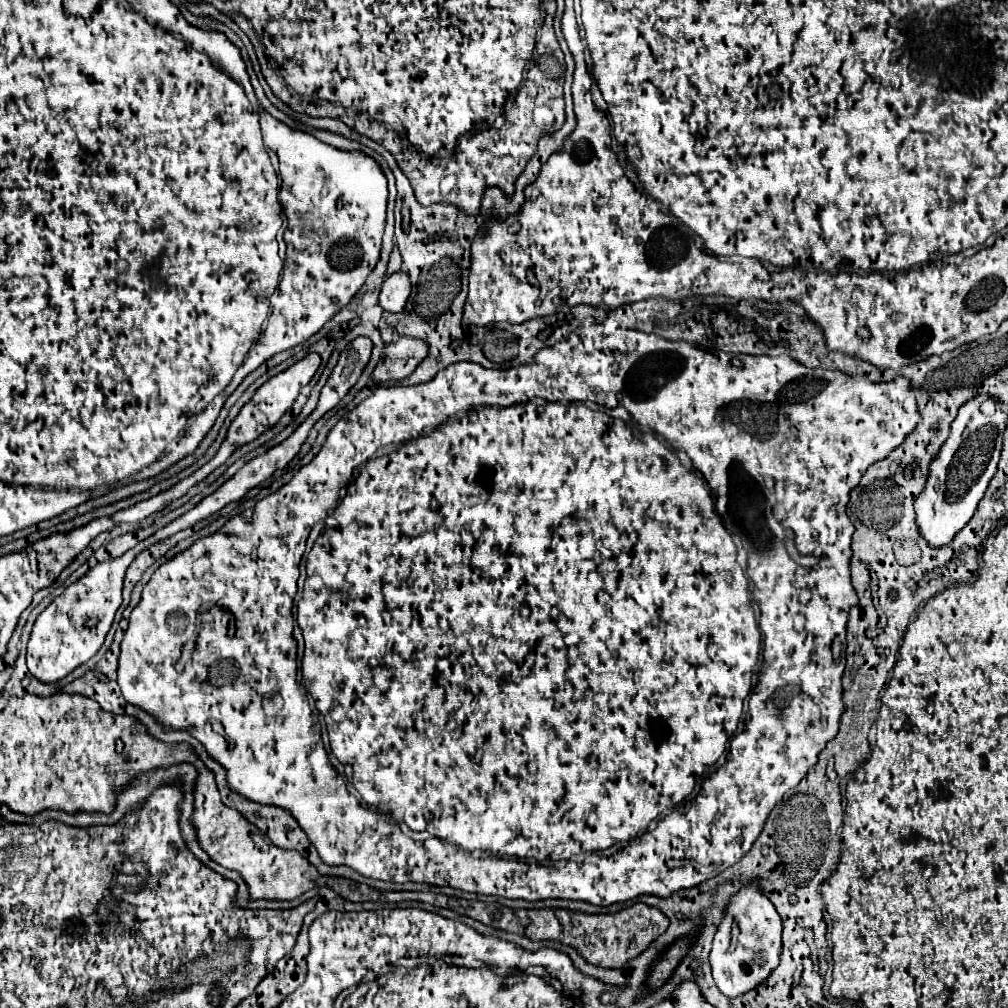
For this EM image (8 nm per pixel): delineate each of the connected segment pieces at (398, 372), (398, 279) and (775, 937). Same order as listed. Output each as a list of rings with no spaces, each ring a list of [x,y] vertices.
[[[399,337],[395,343],[389,343],[383,349],[383,355],[373,371],[373,381],[401,381],[409,377],[415,367],[427,357],[429,345],[415,337]]]
[[[405,271],[389,275],[381,289],[379,305],[391,313],[401,313],[405,309],[407,299],[409,299],[409,275]]]
[[[757,881],[741,887],[741,891],[731,897],[731,905],[715,933],[709,957],[713,979],[727,997],[737,997],[759,987],[769,979],[773,969],[777,969],[781,955],[781,929],[781,917],[775,913],[773,903],[761,893]]]

